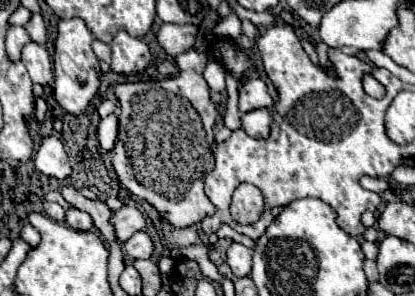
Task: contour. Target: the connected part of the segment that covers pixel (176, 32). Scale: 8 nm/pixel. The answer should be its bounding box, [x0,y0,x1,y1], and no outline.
[158,23,194,57]

